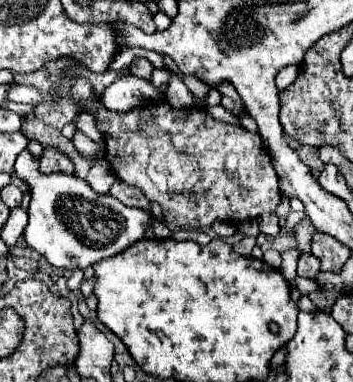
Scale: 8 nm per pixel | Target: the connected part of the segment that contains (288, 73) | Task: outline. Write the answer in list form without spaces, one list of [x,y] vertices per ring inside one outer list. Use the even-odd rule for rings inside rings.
[[[288,65],[288,67],[284,67],[284,69],[276,75],[276,87],[282,91],[282,89],[286,89],[288,85],[292,85],[296,77],[298,77],[298,65]]]

